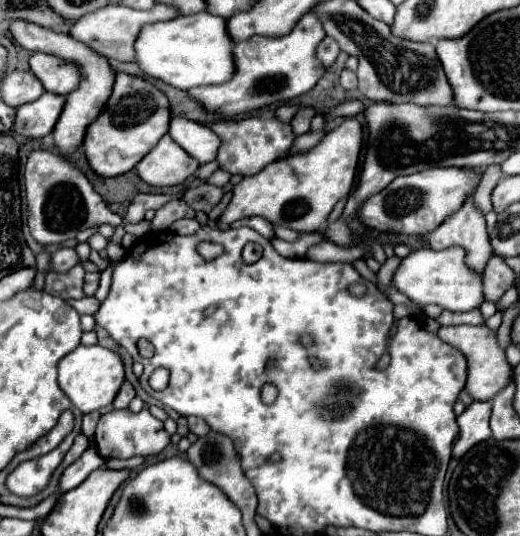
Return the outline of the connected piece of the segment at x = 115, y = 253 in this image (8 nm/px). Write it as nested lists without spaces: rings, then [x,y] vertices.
[[[117,227],[115,235],[111,237],[111,243],[107,247],[107,253],[109,253],[109,259],[121,259],[125,255],[123,247],[121,247],[121,237],[123,237],[123,227]]]

